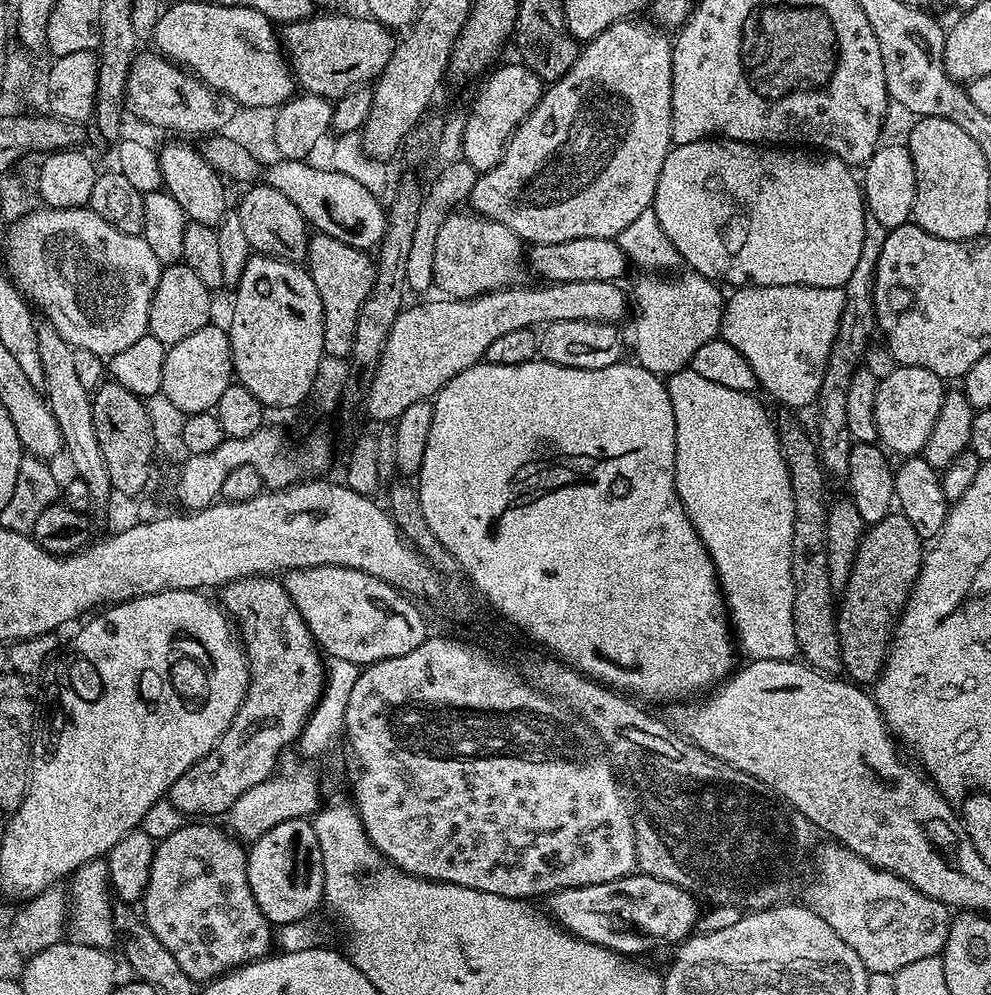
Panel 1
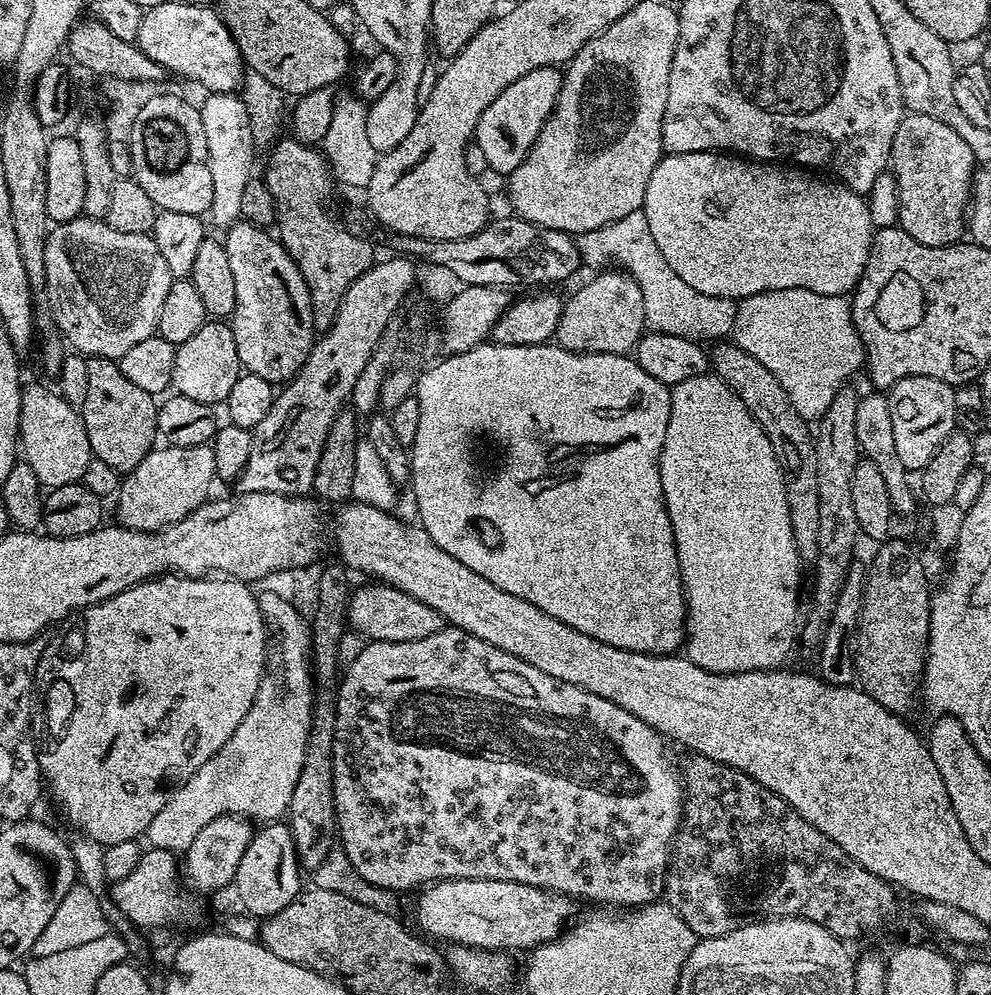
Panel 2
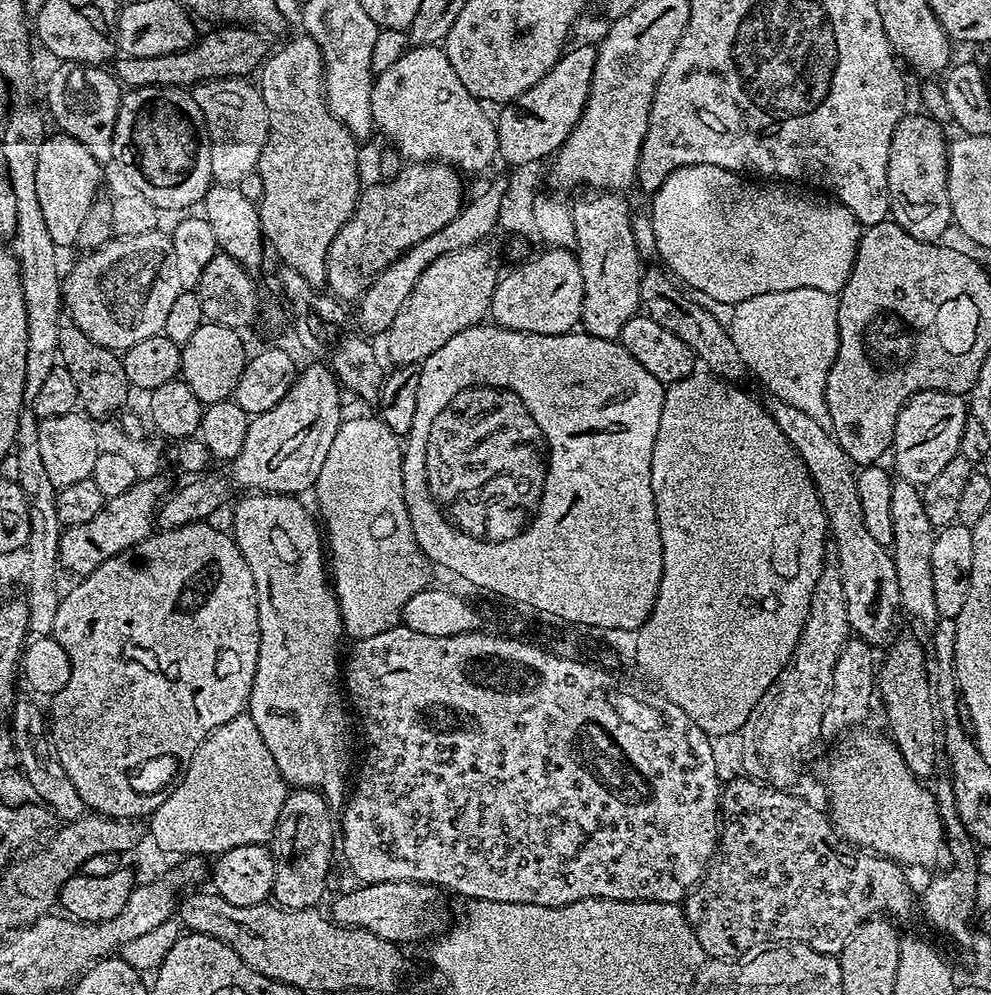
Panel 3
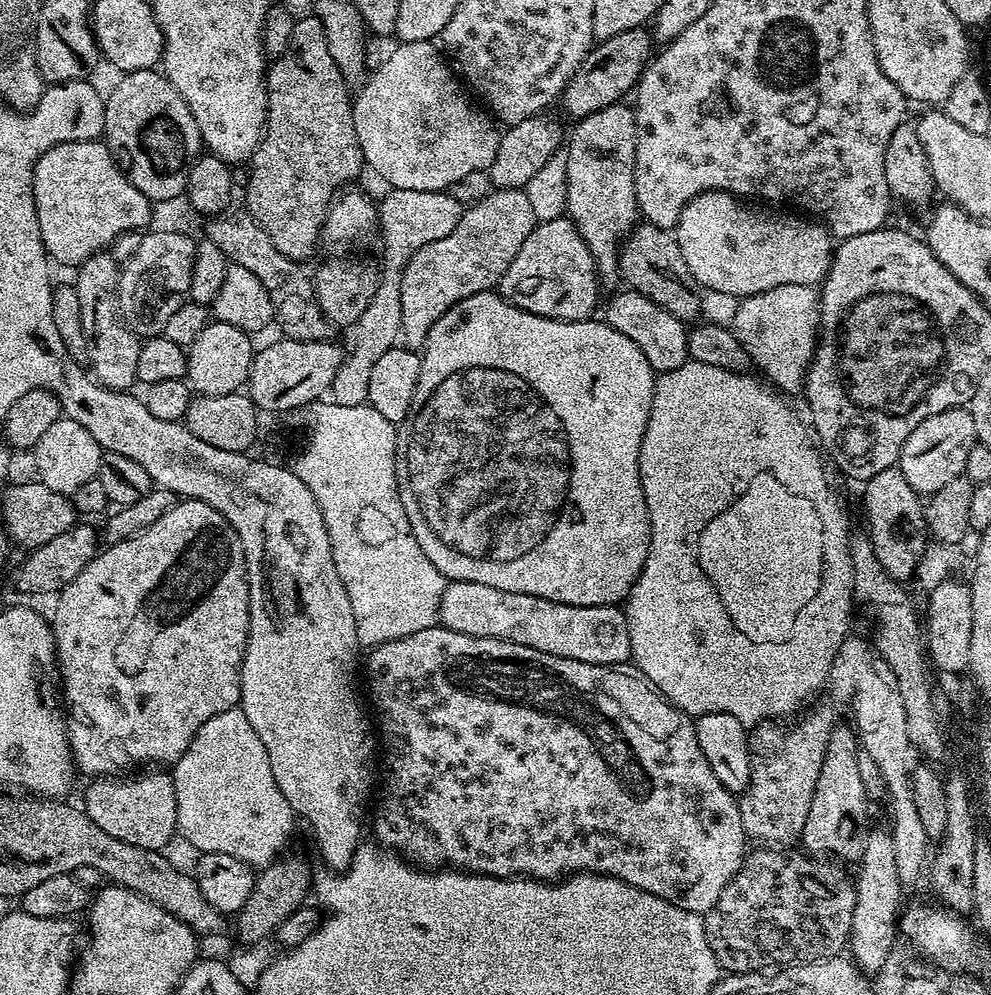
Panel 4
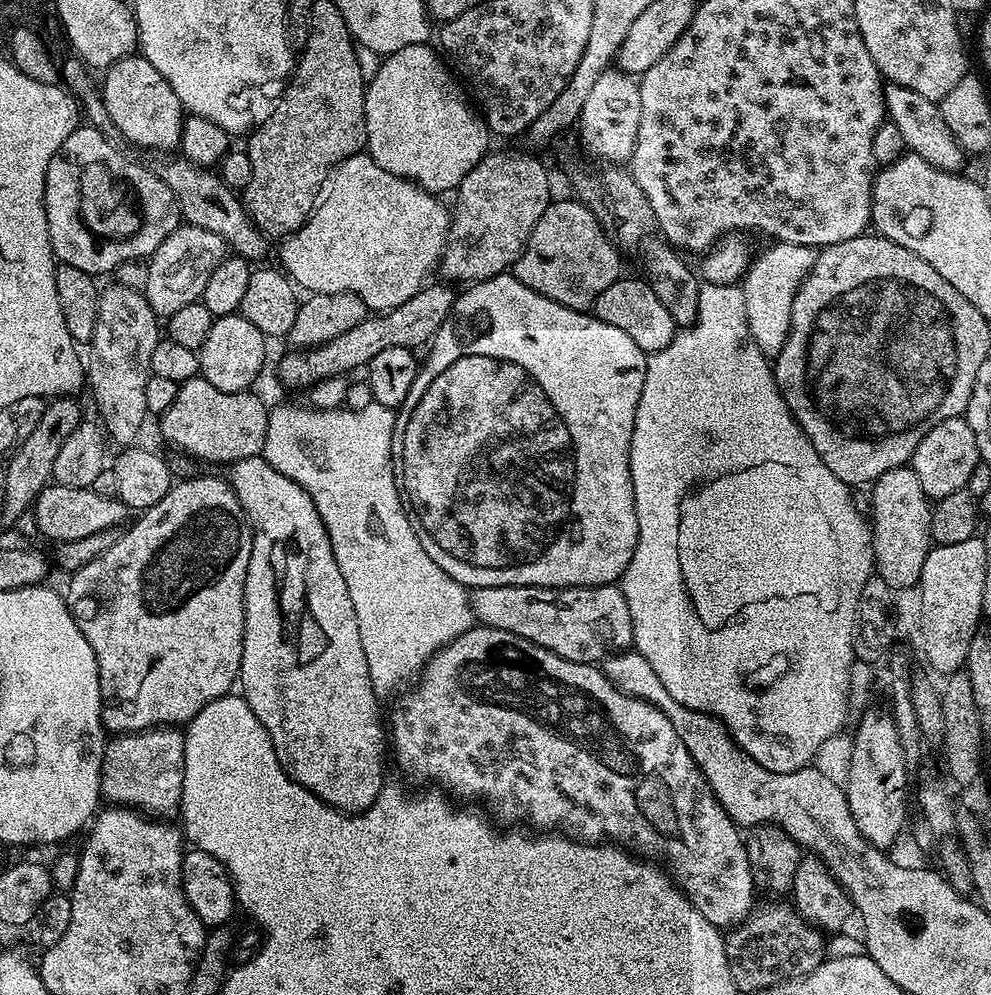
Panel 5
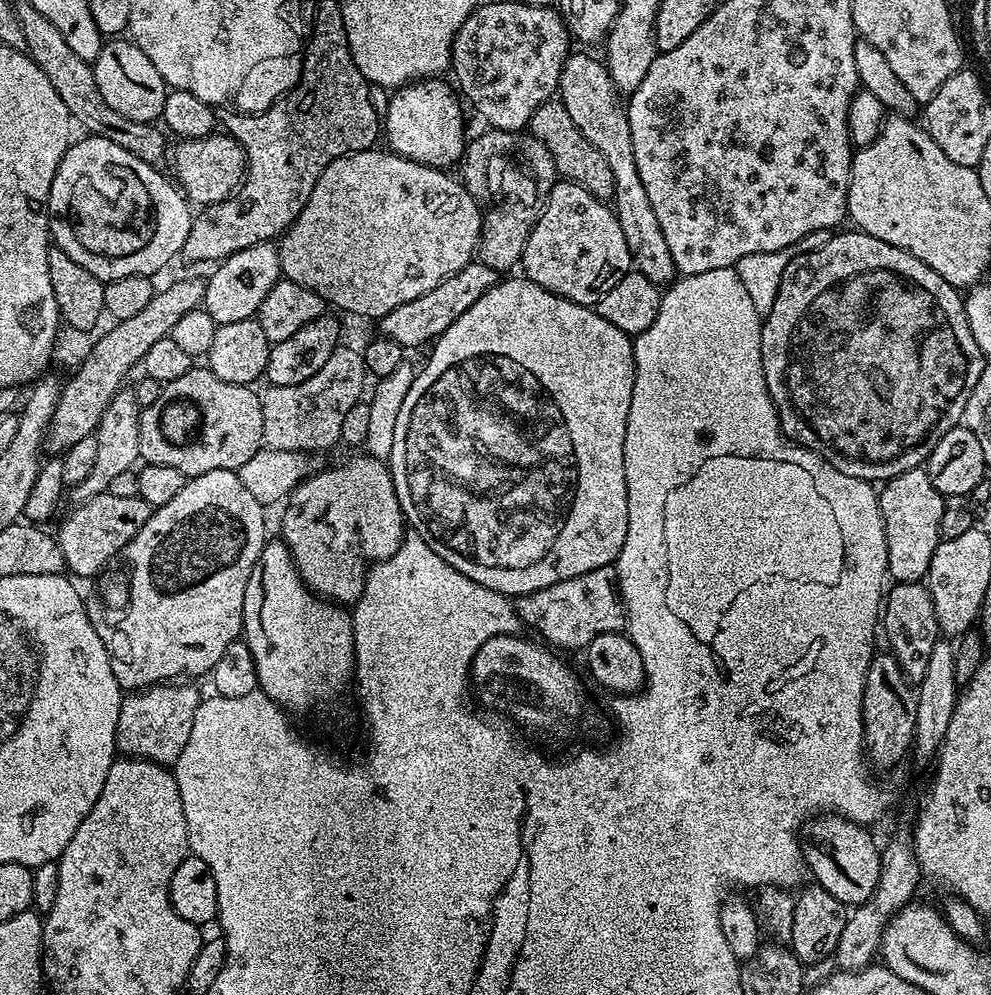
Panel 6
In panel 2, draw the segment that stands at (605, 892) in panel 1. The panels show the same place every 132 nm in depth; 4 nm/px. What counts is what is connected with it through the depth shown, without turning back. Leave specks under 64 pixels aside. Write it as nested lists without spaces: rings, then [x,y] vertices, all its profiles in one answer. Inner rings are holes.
[[[450,879],[427,885],[419,896],[414,914],[419,926],[427,933],[447,943],[463,947],[484,948],[488,951],[531,950],[536,946],[556,940],[564,930],[562,925],[574,912],[575,901],[540,887],[527,886],[506,879]]]

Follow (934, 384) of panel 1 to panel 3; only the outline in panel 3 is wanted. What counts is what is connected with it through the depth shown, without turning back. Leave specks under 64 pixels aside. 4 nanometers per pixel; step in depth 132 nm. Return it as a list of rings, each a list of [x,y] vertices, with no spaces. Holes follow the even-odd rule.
[[[922,390],[902,406],[892,431],[890,456],[896,459],[894,472],[899,479],[917,486],[928,484],[960,451],[962,426],[970,415],[963,395],[942,390]]]

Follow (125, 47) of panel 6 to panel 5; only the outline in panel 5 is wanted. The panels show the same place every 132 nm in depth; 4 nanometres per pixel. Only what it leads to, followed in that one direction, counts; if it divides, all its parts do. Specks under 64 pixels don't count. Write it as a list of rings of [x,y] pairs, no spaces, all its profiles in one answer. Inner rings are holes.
[[[133,54],[114,62],[103,76],[102,95],[106,114],[112,119],[114,126],[118,126],[121,137],[140,148],[171,153],[179,145],[186,112],[181,107],[178,94],[174,94],[162,74],[158,74],[158,70],[150,66],[145,56]]]

